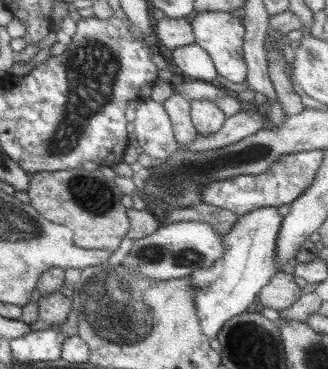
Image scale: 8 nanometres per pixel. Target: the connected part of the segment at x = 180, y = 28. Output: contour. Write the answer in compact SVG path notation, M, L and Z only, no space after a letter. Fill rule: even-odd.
M168 17L159 20L155 31L154 41L159 41L168 49L178 49L194 44L194 31L190 18L182 17L174 20Z

